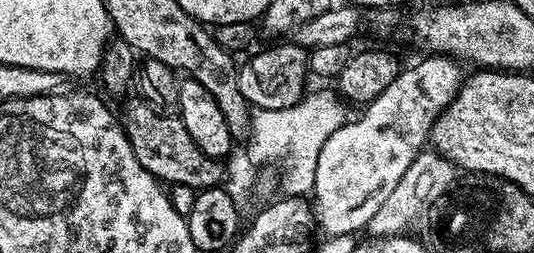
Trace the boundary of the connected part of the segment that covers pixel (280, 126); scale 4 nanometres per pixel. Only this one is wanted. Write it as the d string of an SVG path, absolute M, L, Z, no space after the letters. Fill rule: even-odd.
M322 89L305 94L298 107L290 110L251 110L251 137L245 146L250 159L258 167L281 161L284 174L280 177L280 193L286 197L304 197L311 194L318 156L334 130L347 122L345 102L335 90Z

